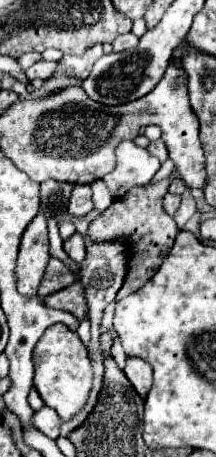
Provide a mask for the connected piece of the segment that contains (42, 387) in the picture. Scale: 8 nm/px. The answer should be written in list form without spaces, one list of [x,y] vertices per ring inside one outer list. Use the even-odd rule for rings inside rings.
[[[62,324],[50,326],[42,334],[40,342],[36,344],[32,362],[36,368],[34,386],[40,394],[40,398],[44,400],[44,404],[50,406],[52,410],[56,410],[56,414],[60,416],[62,422],[72,420],[84,408],[88,394],[92,390],[92,380],[94,380],[90,360],[86,356],[86,350],[84,350],[78,334],[72,330],[66,330],[66,326],[62,326]]]

